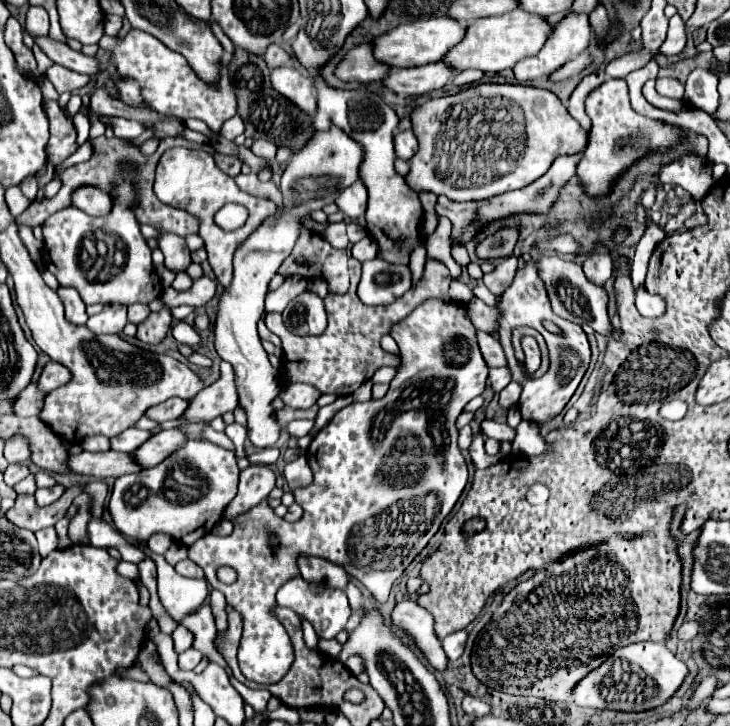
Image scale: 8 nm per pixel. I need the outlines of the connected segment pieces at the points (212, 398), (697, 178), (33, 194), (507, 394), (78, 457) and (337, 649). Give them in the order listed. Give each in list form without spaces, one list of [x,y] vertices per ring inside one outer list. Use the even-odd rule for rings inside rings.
[[[221,362],[221,376],[215,384],[207,386],[191,400],[189,408],[185,410],[185,420],[191,422],[211,422],[217,416],[223,416],[227,410],[235,410],[239,404],[237,384],[233,366]]]
[[[687,156],[683,160],[677,160],[673,164],[667,164],[661,174],[659,180],[671,186],[683,186],[695,200],[701,200],[709,188],[713,186],[713,178],[711,178],[711,164],[705,158],[695,158],[695,156]]]
[[[25,178],[25,182],[21,182],[21,192],[29,198],[29,200],[35,200],[37,198],[37,192],[39,192],[39,186],[37,186],[37,178]]]
[[[511,382],[501,394],[499,394],[501,398],[499,398],[499,404],[503,406],[503,408],[511,408],[511,406],[517,406],[517,402],[519,402],[519,396],[521,396],[521,386],[517,384],[517,382]]]
[[[115,450],[107,452],[79,452],[79,454],[69,454],[67,458],[67,468],[73,474],[85,474],[93,478],[119,478],[123,474],[139,472],[141,468],[133,462],[131,454],[121,454]]]
[[[335,638],[333,640],[319,640],[319,650],[325,654],[325,656],[331,656],[331,658],[337,658],[343,650],[343,644],[339,644]]]

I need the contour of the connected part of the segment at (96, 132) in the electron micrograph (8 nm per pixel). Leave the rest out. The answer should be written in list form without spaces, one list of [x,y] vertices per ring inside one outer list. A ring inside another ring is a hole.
[[[89,108],[89,118],[91,120],[91,128],[89,132],[89,139],[95,139],[99,136],[105,134],[105,126],[101,124],[99,120],[99,115],[94,113],[91,108]]]

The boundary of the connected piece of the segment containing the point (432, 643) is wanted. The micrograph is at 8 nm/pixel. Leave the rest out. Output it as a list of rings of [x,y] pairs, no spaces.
[[[403,600],[393,608],[391,626],[413,638],[415,646],[435,670],[447,668],[445,652],[441,650],[441,642],[433,632],[433,616],[415,600]]]

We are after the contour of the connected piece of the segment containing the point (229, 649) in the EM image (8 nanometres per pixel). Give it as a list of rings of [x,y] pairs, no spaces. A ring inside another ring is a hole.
[[[231,610],[231,612],[227,614],[227,624],[229,624],[229,628],[227,628],[225,632],[219,632],[219,634],[217,634],[215,646],[217,646],[217,650],[223,654],[223,658],[225,658],[227,664],[229,664],[229,668],[233,670],[233,676],[235,676],[239,682],[243,682],[243,684],[249,686],[249,688],[259,688],[259,684],[255,684],[255,682],[251,682],[251,680],[245,680],[245,676],[241,674],[241,670],[239,670],[239,666],[237,666],[237,646],[239,646],[239,638],[241,638],[241,630],[243,630],[241,616],[239,616],[235,610]]]

